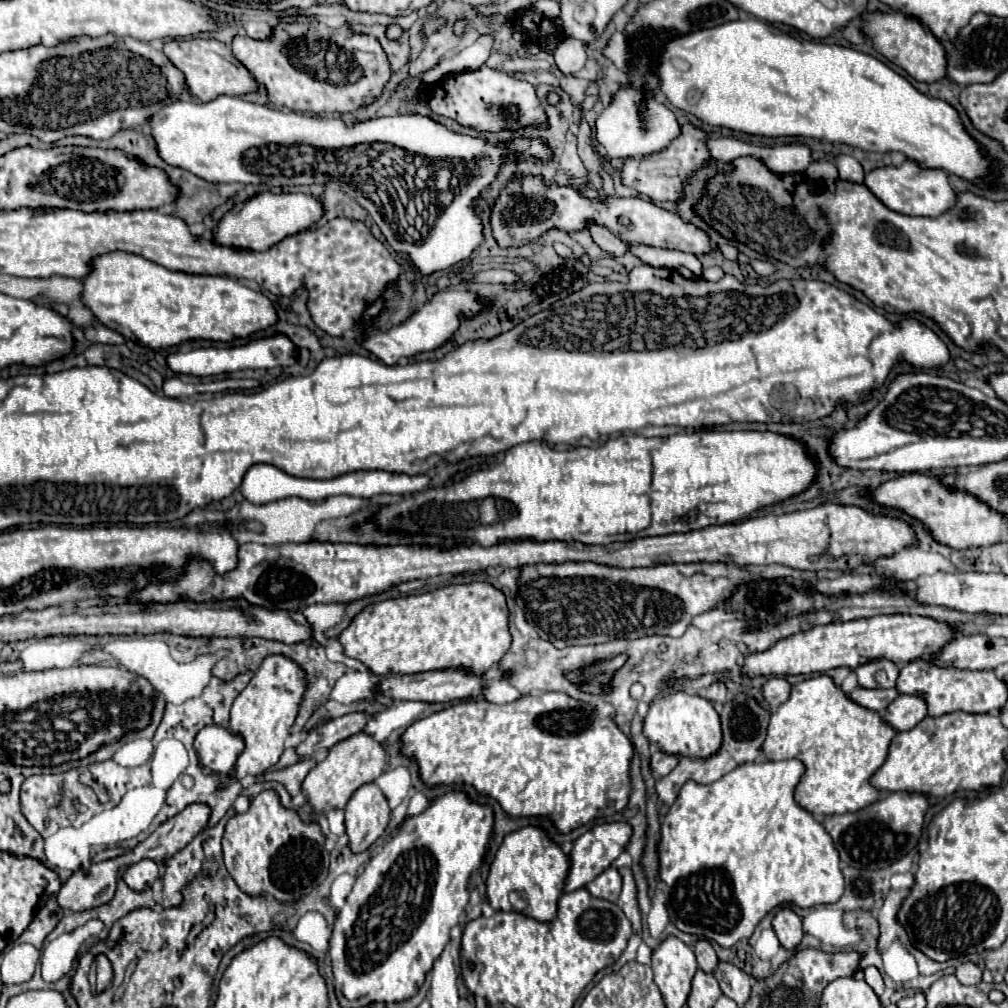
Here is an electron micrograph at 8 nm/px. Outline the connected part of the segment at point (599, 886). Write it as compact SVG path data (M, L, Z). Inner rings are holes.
M611 866L603 874L599 874L595 880L591 880L591 884L587 884L587 890L595 898L617 902L621 894L621 874Z

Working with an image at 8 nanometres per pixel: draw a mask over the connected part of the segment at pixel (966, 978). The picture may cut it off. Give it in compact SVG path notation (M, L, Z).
M963 962L957 966L955 976L961 984L979 984L981 982L981 968L973 962Z

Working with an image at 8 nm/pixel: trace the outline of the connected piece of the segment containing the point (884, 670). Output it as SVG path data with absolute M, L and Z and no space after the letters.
M871 660L855 672L863 688L895 688L899 676L899 668L891 660Z

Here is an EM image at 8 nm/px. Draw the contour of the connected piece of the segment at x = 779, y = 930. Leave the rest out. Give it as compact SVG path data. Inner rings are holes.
M777 908L775 918L773 918L773 930L787 950L797 950L803 938L803 928L801 928L801 918L791 910L791 908Z

